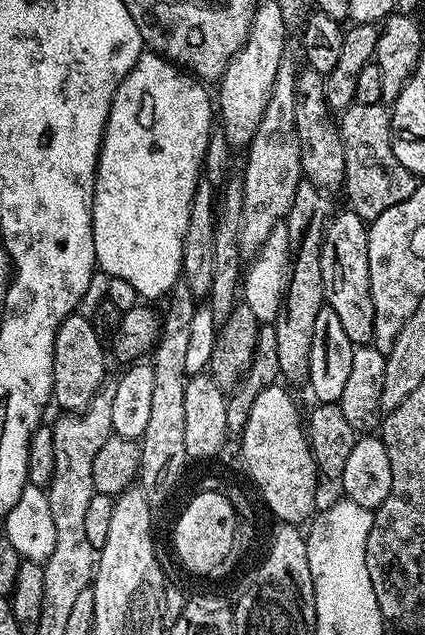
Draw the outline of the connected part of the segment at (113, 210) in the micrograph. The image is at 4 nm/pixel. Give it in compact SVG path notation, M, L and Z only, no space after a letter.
M145 51L115 89L107 115L107 128L103 131L103 145L99 149L91 204L95 263L108 277L133 283L143 299L147 299L150 293L160 299L170 294L183 272L183 244L189 227L189 211L213 130L212 94L211 97L207 94L206 84L191 85L191 81L190 72L154 51Z

